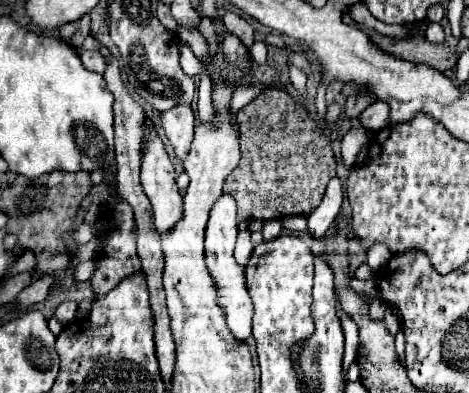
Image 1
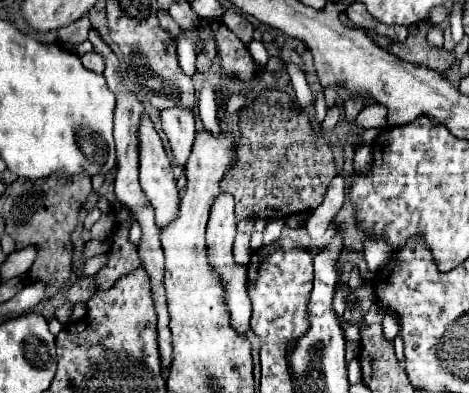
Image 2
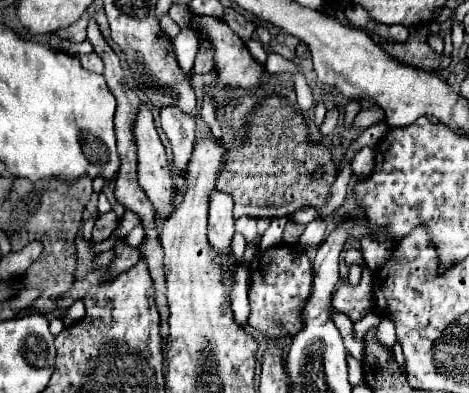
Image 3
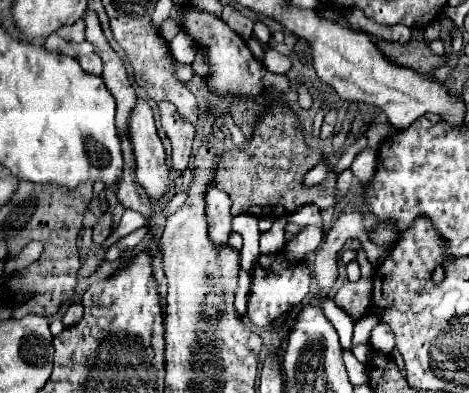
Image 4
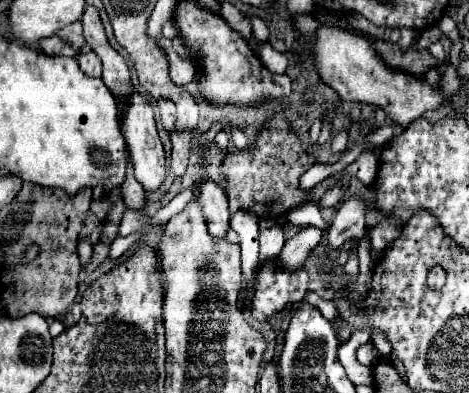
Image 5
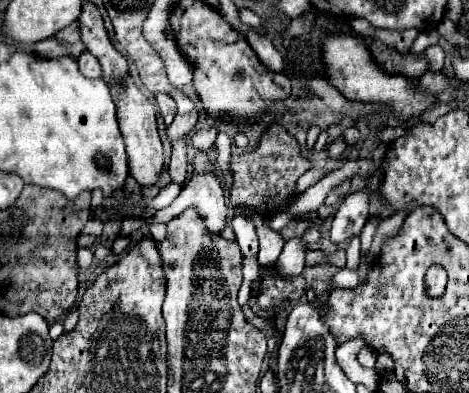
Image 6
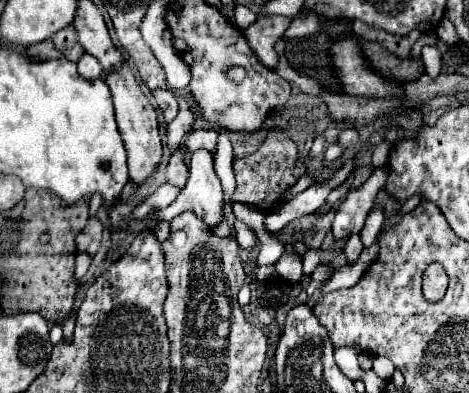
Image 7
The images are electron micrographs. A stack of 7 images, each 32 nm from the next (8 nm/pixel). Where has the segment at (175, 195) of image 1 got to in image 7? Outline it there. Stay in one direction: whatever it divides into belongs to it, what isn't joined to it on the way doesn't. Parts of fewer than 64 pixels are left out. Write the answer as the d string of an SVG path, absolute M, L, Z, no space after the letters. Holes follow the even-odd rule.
M128 64L122 68L110 72L106 78L106 84L110 86L112 100L114 100L114 110L116 110L116 122L118 130L122 134L126 152L128 152L128 170L130 178L136 184L144 184L152 178L154 170L158 168L162 160L162 144L160 144L160 134L158 134L158 118L156 118L156 108L150 104L150 100L142 94L140 86L134 80L134 74L130 72Z

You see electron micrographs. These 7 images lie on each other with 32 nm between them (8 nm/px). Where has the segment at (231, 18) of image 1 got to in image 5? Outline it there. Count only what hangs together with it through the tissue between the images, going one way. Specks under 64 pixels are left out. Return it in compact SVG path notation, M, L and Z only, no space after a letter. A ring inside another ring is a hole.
M222 2L222 12L220 12L220 16L228 22L228 26L230 26L232 30L240 32L240 36L244 36L246 40L252 36L252 24L250 24L250 20L244 18L244 14L242 14L238 8L234 8L230 2Z

